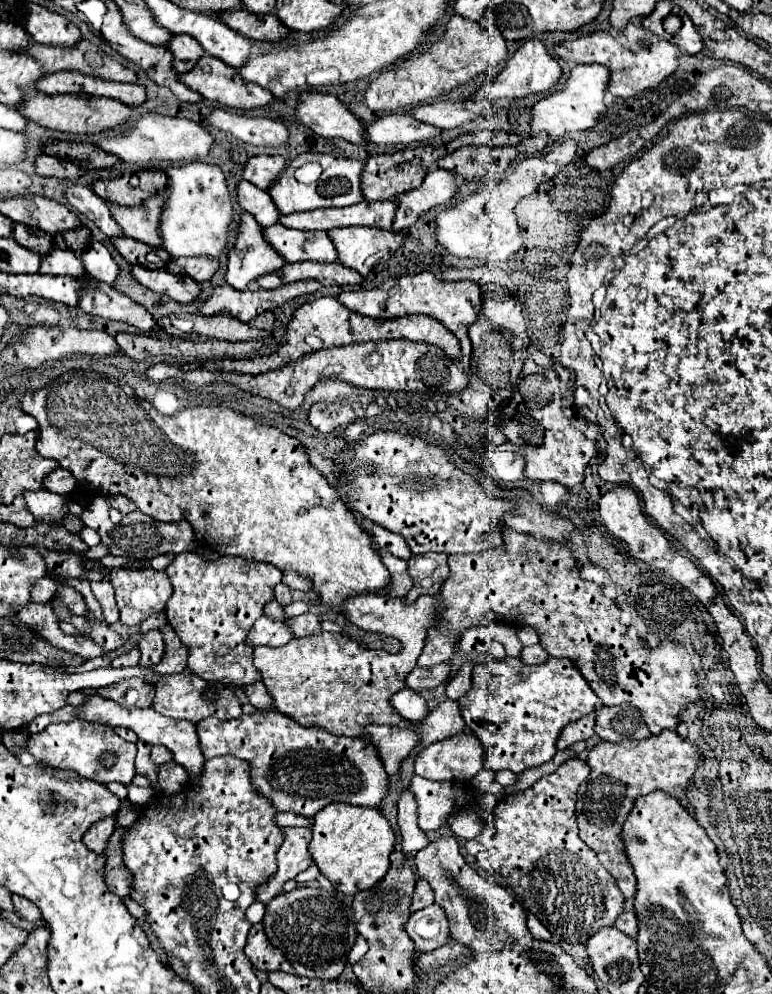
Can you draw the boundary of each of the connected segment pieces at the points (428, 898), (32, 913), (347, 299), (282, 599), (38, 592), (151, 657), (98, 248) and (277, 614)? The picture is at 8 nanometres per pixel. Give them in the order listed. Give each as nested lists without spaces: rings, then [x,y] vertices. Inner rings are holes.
[[[418,881],[416,889],[414,889],[414,895],[412,895],[412,911],[424,909],[432,903],[434,903],[434,893],[432,893],[430,885],[426,881]]]
[[[12,895],[12,903],[14,903],[14,911],[16,911],[22,919],[26,919],[26,921],[30,921],[30,923],[36,923],[36,921],[40,919],[40,909],[38,909],[32,901],[28,901],[26,897]]]
[[[420,273],[420,275],[408,275],[408,277],[398,277],[386,281],[378,289],[370,291],[342,291],[338,295],[338,301],[346,305],[348,309],[372,317],[372,319],[392,319],[392,317],[404,317],[404,315],[428,315],[444,327],[448,327],[460,341],[462,347],[462,357],[460,365],[464,371],[468,371],[470,365],[470,353],[472,353],[472,343],[468,337],[468,329],[472,323],[476,323],[478,315],[482,313],[482,297],[480,297],[480,287],[472,281],[456,281],[456,283],[446,283],[434,277],[434,273]]]
[[[278,583],[278,585],[274,587],[274,599],[276,599],[282,607],[286,607],[286,605],[292,601],[292,597],[290,597],[290,589],[288,589],[286,585]]]
[[[44,577],[40,583],[36,583],[36,587],[32,589],[32,601],[34,603],[48,603],[52,601],[52,597],[56,595],[56,591],[60,589],[62,583],[58,583],[52,577]]]
[[[152,629],[150,633],[142,635],[138,649],[142,653],[142,657],[140,657],[142,667],[154,667],[156,663],[160,663],[162,657],[164,657],[164,643],[162,643],[160,631]]]
[[[92,239],[88,251],[84,251],[80,255],[82,263],[84,263],[84,269],[86,273],[96,279],[96,281],[102,281],[102,283],[108,283],[108,285],[114,285],[116,283],[116,277],[120,273],[120,267],[116,265],[116,261],[112,259],[110,251],[96,239]]]
[[[270,601],[270,603],[264,605],[264,615],[270,617],[270,619],[278,619],[278,621],[284,621],[284,619],[286,619],[282,607],[280,607],[276,601]]]

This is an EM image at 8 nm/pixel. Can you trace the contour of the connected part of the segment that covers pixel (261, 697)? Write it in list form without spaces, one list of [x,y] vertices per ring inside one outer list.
[[[256,681],[256,683],[248,685],[248,687],[242,687],[242,689],[244,689],[244,693],[246,693],[248,699],[250,699],[250,703],[252,703],[256,709],[268,709],[268,707],[270,707],[268,695],[266,695],[266,687],[264,687],[260,681]]]

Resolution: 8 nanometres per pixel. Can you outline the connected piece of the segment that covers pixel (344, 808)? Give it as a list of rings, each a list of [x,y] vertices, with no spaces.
[[[332,803],[314,815],[310,855],[320,873],[344,895],[376,885],[388,871],[388,855],[394,851],[394,831],[376,807],[360,807],[350,803]]]

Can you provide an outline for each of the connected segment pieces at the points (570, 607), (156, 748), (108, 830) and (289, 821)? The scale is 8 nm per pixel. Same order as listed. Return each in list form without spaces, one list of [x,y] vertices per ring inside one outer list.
[[[504,531],[500,547],[468,555],[448,555],[448,565],[450,577],[444,581],[438,593],[438,623],[426,631],[426,643],[418,657],[418,667],[428,669],[438,663],[450,661],[464,629],[480,623],[488,625],[492,621],[500,621],[512,627],[532,627],[538,633],[540,645],[552,657],[566,657],[576,663],[576,669],[584,675],[584,679],[590,683],[592,691],[604,705],[632,703],[634,707],[638,707],[652,735],[658,735],[664,729],[674,729],[680,723],[680,711],[700,697],[698,679],[692,669],[688,651],[674,641],[664,641],[658,647],[648,647],[630,639],[620,623],[620,609],[616,607],[616,603],[602,593],[602,587],[580,577],[576,557],[566,545],[536,539],[528,533]]]
[[[154,745],[151,749],[150,758],[156,766],[160,766],[172,760],[172,753],[162,745]]]
[[[108,817],[108,819],[102,819],[100,823],[92,825],[86,833],[84,833],[84,843],[90,847],[90,851],[94,853],[102,853],[106,849],[106,843],[108,839],[112,837],[116,829],[116,819],[114,817]]]
[[[278,813],[276,815],[276,819],[274,819],[280,827],[286,827],[286,825],[312,825],[312,821],[310,819],[306,819],[306,817],[300,817],[300,815],[296,815],[296,813]]]

